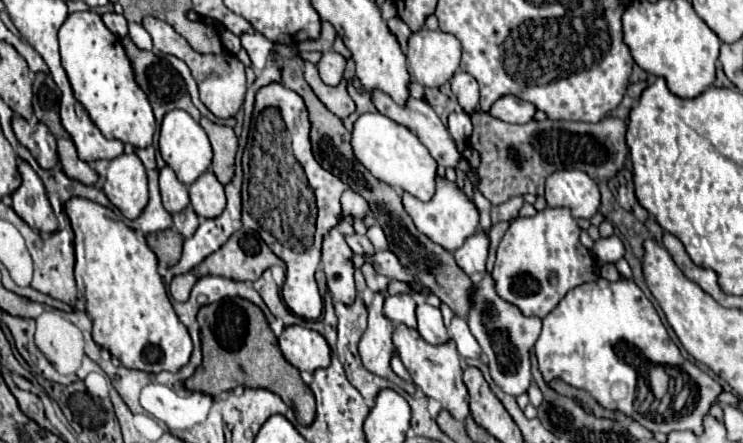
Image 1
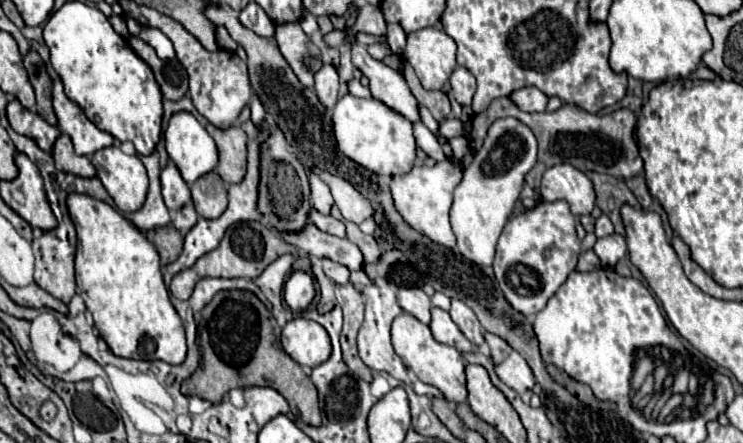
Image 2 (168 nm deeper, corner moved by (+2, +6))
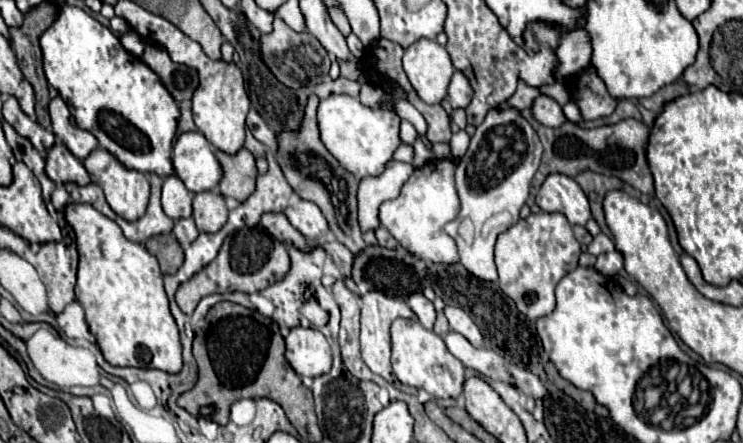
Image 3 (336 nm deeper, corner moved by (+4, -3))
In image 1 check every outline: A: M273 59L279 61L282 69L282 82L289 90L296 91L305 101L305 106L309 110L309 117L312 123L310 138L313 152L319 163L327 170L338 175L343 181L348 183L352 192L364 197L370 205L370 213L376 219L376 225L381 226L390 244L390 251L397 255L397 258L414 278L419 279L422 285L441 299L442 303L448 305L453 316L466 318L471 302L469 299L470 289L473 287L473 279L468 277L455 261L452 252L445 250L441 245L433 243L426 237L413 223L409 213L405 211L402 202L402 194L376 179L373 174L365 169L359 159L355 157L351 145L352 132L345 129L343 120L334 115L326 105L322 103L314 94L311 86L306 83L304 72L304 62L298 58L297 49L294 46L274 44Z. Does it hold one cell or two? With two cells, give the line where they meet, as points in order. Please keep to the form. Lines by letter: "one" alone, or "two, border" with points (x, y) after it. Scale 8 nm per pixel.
A: one

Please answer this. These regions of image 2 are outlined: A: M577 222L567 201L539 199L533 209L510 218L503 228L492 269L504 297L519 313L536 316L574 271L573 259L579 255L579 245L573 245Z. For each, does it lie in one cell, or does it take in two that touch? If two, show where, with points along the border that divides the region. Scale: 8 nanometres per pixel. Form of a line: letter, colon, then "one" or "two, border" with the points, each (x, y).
A: one

